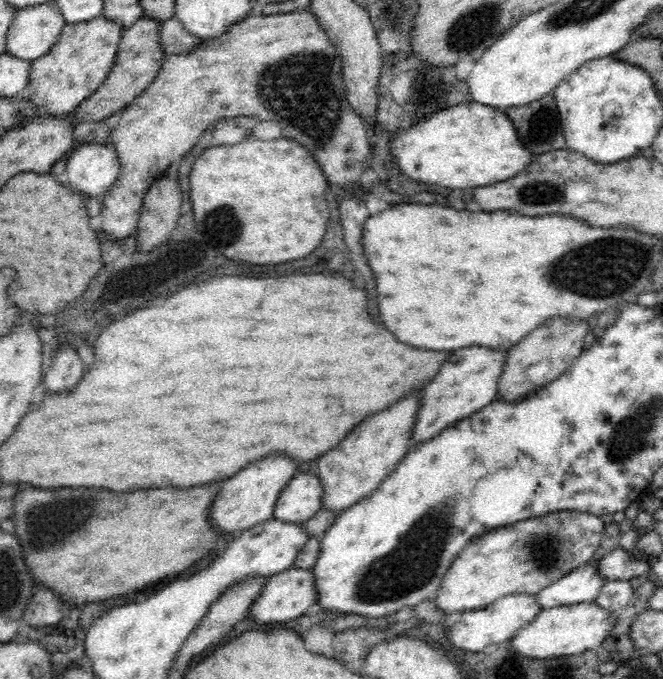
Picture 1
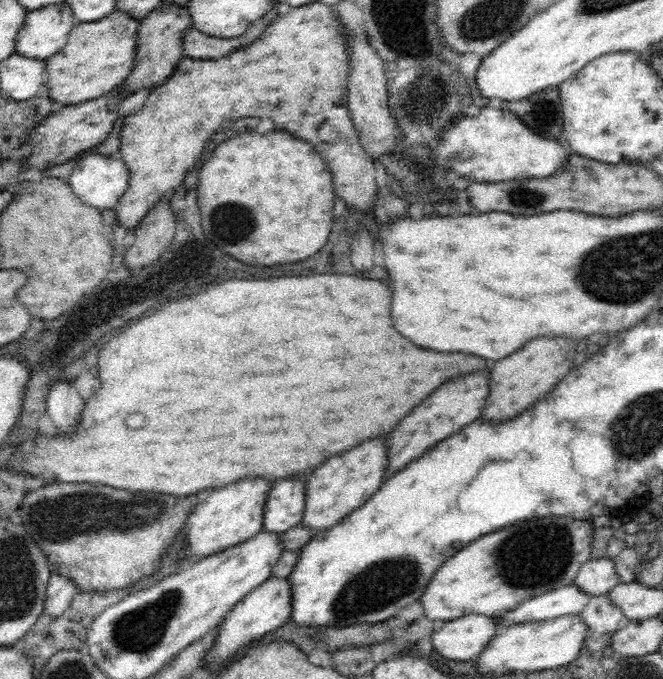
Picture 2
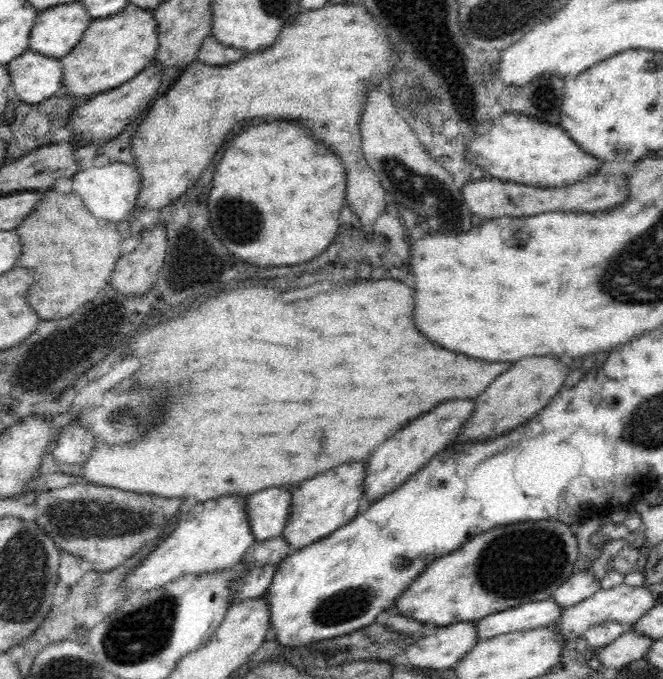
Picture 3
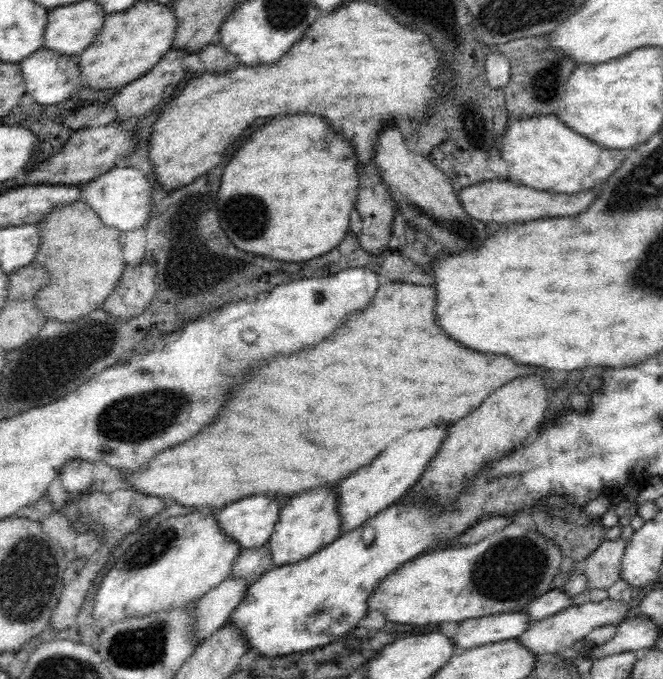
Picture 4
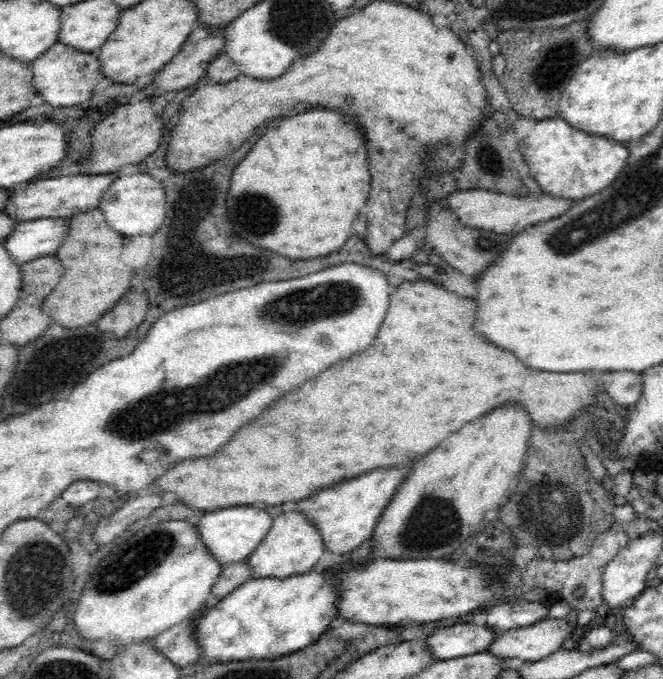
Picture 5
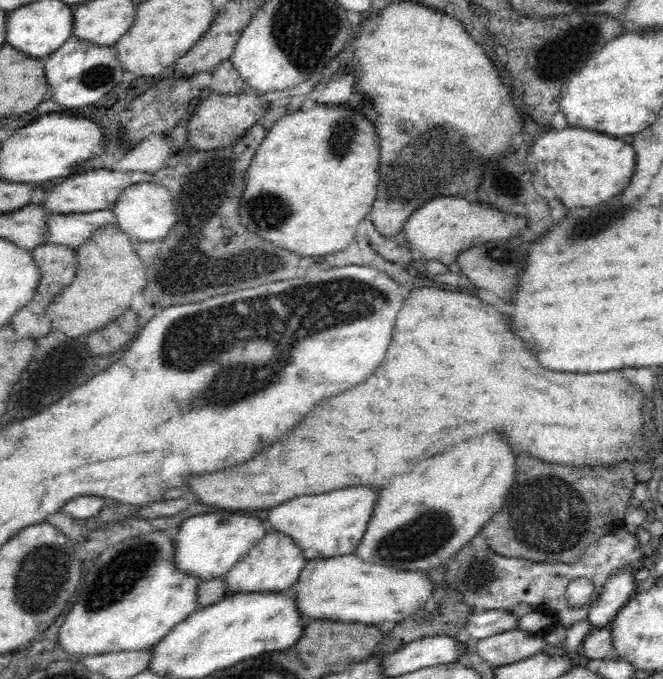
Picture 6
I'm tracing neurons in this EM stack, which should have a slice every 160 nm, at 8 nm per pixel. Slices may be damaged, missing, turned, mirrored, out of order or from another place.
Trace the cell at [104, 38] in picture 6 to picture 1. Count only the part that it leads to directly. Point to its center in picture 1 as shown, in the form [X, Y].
[36, 29]

